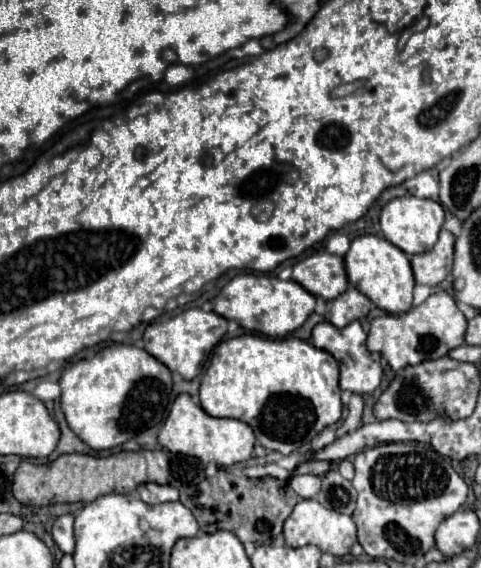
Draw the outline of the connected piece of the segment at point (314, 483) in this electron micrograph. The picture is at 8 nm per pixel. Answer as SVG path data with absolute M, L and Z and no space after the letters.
M304 474L304 476L294 476L290 480L290 486L300 498L314 498L320 492L320 482L322 482L320 476Z

